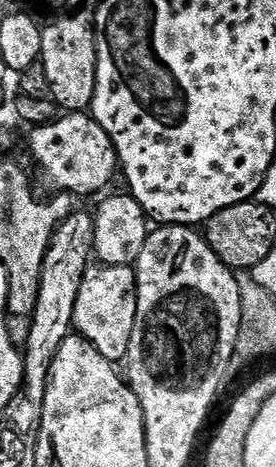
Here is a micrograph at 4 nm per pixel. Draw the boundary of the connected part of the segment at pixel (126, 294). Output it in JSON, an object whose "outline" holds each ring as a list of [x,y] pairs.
{"outline":[[[92,264],[84,275],[82,287],[74,306],[73,329],[88,343],[95,346],[108,361],[118,364],[127,359],[130,338],[133,337],[134,322],[137,318],[137,278],[131,265]]]}

